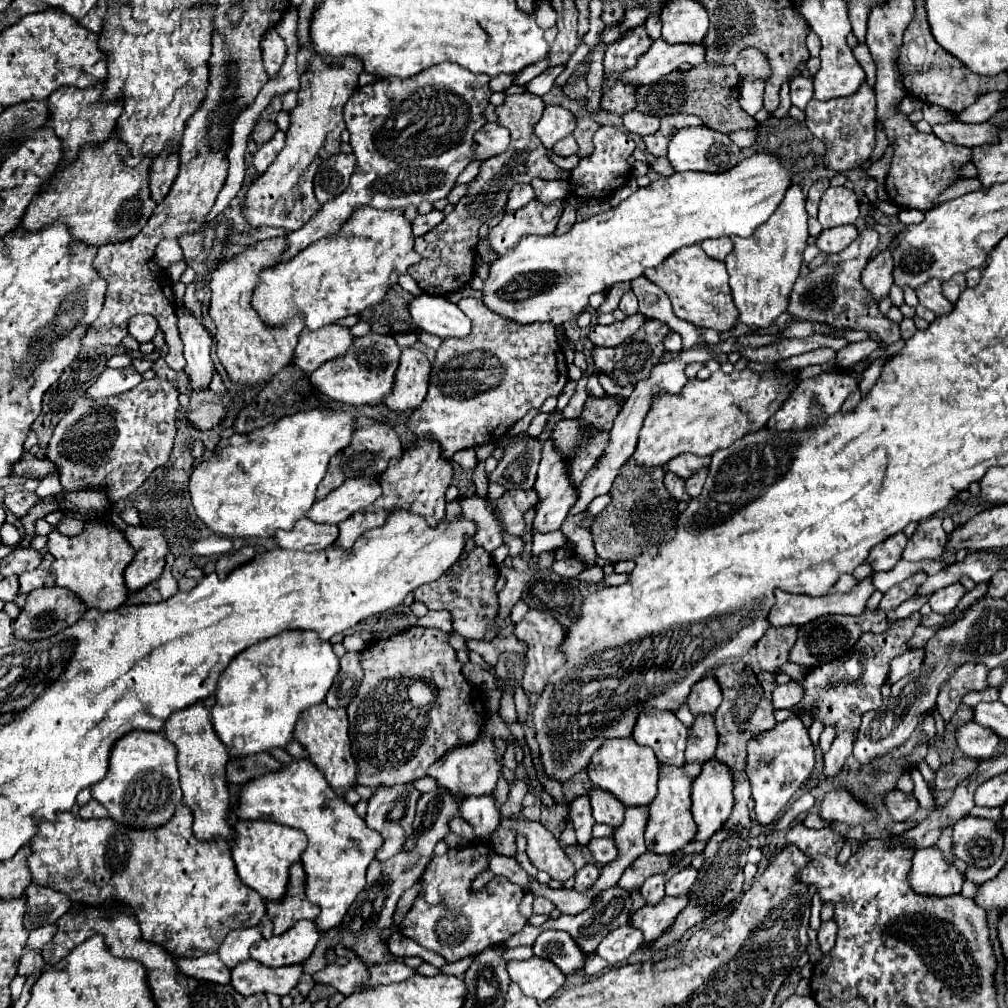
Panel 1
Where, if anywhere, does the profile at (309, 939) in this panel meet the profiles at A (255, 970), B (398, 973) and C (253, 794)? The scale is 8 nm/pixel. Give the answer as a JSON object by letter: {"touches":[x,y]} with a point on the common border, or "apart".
{"A":{"touches":[274,966]},"B":"apart","C":{"touches":[316,926]}}

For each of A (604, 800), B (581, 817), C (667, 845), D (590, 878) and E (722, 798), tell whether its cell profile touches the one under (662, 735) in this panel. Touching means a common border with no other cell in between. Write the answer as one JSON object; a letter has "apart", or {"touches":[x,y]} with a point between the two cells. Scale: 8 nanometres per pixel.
{"A":"apart","B":"apart","C":{"touches":[673,765]},"D":"apart","E":"apart"}

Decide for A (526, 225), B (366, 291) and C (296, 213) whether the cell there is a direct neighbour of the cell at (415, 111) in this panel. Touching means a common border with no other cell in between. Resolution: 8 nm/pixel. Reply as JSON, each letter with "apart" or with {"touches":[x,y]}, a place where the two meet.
{"A":"apart","B":{"touches":[341,228]},"C":{"touches":[343,107]}}

